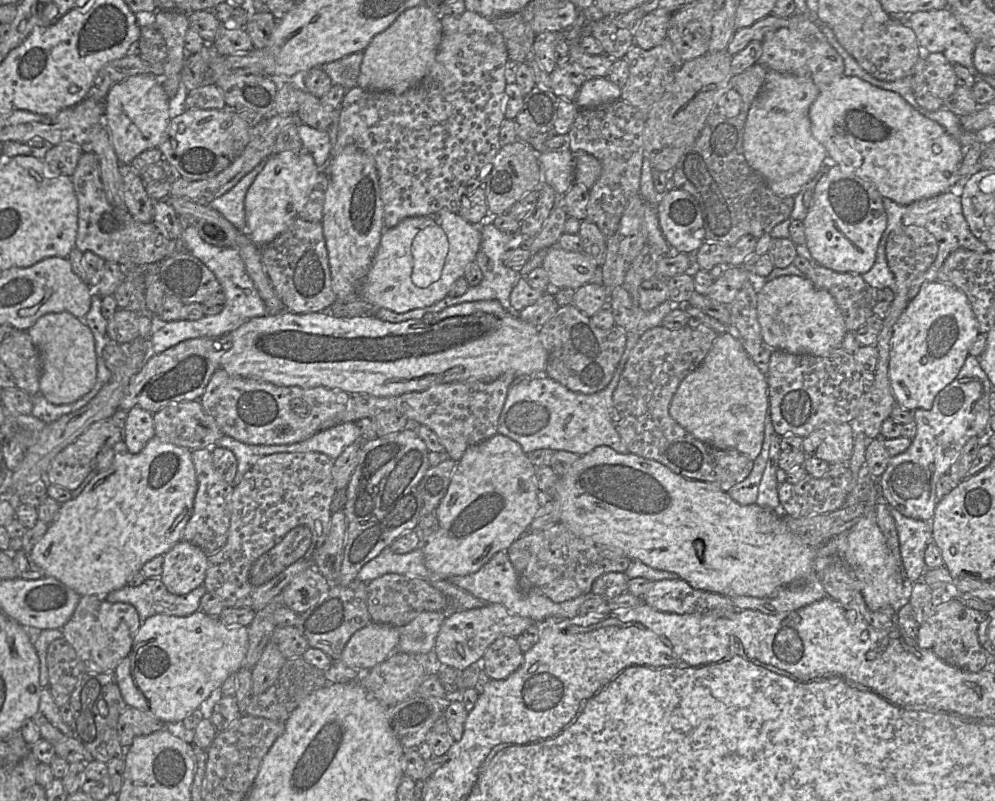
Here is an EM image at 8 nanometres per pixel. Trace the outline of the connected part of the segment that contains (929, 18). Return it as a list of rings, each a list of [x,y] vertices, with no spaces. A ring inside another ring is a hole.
[[[948,9],[916,12],[905,17],[924,54],[941,53],[952,64],[973,68],[976,42]]]

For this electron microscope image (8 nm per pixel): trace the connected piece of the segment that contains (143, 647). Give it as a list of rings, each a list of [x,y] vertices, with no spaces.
[[[200,610],[190,616],[157,614],[141,624],[129,654],[114,671],[127,707],[149,712],[164,724],[174,724],[199,709],[212,691],[221,687],[231,674],[236,674],[244,666],[247,651],[248,627],[227,626],[220,618]]]

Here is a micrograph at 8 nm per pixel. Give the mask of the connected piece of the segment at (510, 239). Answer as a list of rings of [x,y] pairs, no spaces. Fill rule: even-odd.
[[[485,224],[479,227],[481,231],[481,244],[479,251],[476,255],[475,262],[479,266],[482,273],[481,282],[474,287],[469,287],[467,291],[459,297],[449,297],[446,296],[442,300],[436,302],[435,304],[426,307],[429,313],[437,313],[443,309],[461,304],[464,302],[474,302],[482,300],[497,300],[501,305],[510,313],[518,315],[519,312],[513,310],[510,304],[510,295],[511,291],[522,277],[520,275],[519,269],[512,269],[504,265],[503,255],[510,248],[518,248],[521,245],[524,245],[523,237],[516,232],[514,234],[507,234],[498,230],[493,224]]]

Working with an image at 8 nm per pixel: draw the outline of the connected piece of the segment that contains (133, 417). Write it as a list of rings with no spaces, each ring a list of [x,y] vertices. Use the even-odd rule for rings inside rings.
[[[139,407],[130,409],[123,429],[123,441],[128,452],[138,454],[154,436],[153,414]]]

